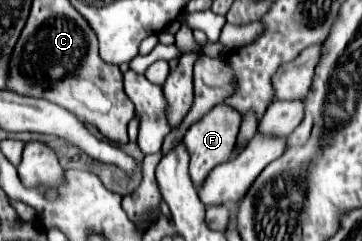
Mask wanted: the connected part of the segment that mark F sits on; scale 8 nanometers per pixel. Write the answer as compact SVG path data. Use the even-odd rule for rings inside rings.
M216 105L196 125L192 125L192 129L186 131L184 145L190 153L190 179L196 187L200 187L206 181L206 177L216 165L226 163L230 159L238 129L240 129L240 113L236 113L234 109L228 109L226 105Z

